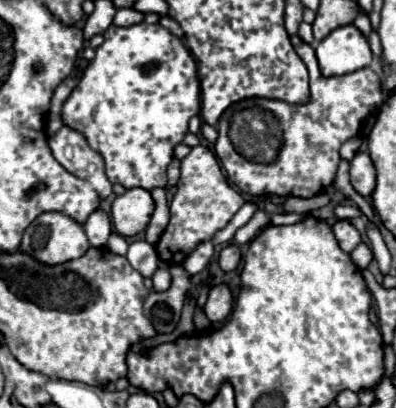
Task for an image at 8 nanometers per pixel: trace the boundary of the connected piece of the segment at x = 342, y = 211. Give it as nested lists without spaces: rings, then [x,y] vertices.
[[[339,205],[334,212],[338,219],[353,219],[361,215],[361,211],[358,208],[348,205]]]

